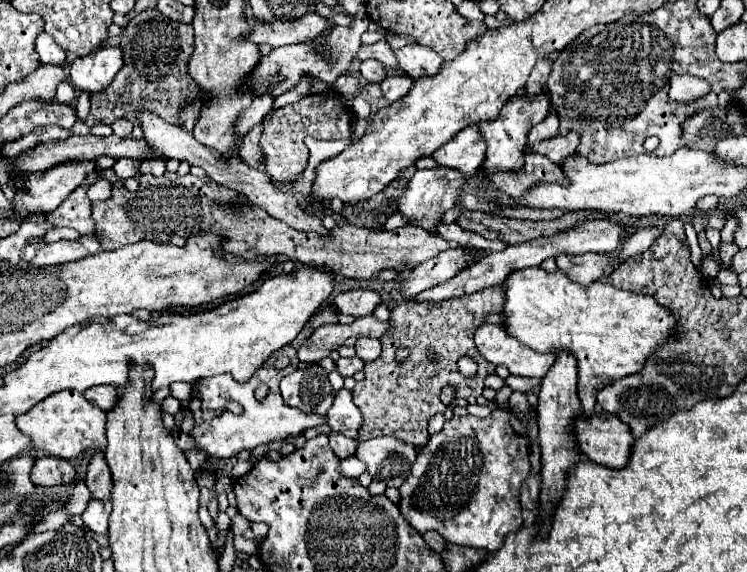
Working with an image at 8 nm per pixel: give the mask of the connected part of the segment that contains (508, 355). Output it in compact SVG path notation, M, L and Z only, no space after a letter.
M480 324L480 328L474 332L474 344L488 362L506 366L510 374L516 376L544 378L556 360L554 354L540 354L520 344L504 330L504 326L498 324Z

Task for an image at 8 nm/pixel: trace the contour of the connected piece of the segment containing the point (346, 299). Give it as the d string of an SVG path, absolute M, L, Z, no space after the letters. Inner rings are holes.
M350 290L342 292L334 298L340 314L350 314L354 318L370 316L374 308L380 304L380 294L374 290Z

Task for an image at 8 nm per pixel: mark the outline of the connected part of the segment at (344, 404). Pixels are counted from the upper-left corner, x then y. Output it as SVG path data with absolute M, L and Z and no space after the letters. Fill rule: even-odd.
M342 388L334 392L334 404L326 414L326 424L332 428L332 432L356 438L358 428L362 424L362 414L358 406L352 402L352 392Z

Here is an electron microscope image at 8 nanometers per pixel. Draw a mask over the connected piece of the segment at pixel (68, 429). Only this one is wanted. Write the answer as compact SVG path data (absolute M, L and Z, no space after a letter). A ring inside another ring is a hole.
M62 390L54 396L48 396L46 400L30 408L26 414L20 414L16 418L18 430L30 436L34 448L38 448L42 454L58 458L76 458L86 450L104 450L104 422L106 414L98 406L90 404L84 394L78 394L74 390Z

